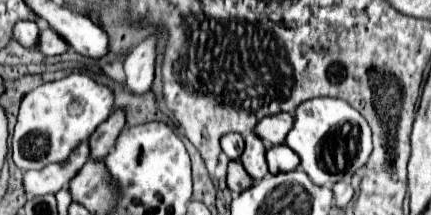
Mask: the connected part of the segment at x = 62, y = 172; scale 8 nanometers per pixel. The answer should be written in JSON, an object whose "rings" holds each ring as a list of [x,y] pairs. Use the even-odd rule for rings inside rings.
{"rings":[[[81,142],[67,162],[55,162],[51,166],[45,166],[43,170],[29,170],[25,172],[25,190],[41,196],[41,194],[55,194],[61,188],[65,188],[71,178],[83,168],[83,164],[89,160],[89,142]]]}

